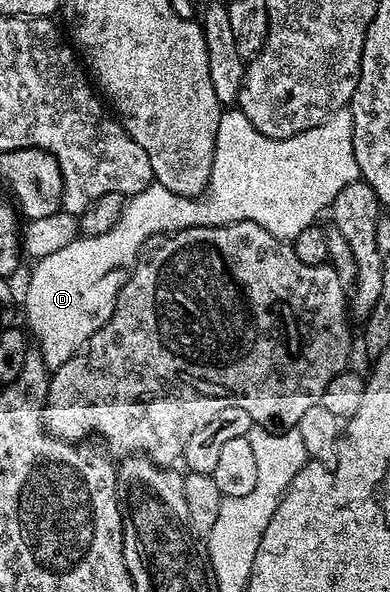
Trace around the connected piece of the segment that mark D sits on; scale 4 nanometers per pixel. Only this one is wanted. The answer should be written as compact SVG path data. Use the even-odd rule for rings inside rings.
M238 107L229 108L220 114L212 174L208 188L200 196L180 197L161 185L148 185L141 193L125 200L120 218L114 227L110 227L110 231L106 231L106 235L77 236L75 241L62 247L62 251L54 251L54 255L46 255L33 264L36 266L28 277L28 290L24 293L27 332L49 370L62 367L62 363L66 363L66 359L70 359L70 355L82 348L86 339L90 339L90 335L94 335L94 331L98 331L110 319L116 309L121 287L126 283L129 273L136 268L142 250L149 244L148 237L171 235L179 229L189 229L191 225L230 225L234 221L253 221L258 223L258 227L266 227L270 235L290 243L299 233L306 231L306 227L317 224L319 217L316 216L331 206L338 191L359 177L358 163L354 159L351 108L339 109L318 127L310 127L281 141L262 135Z

